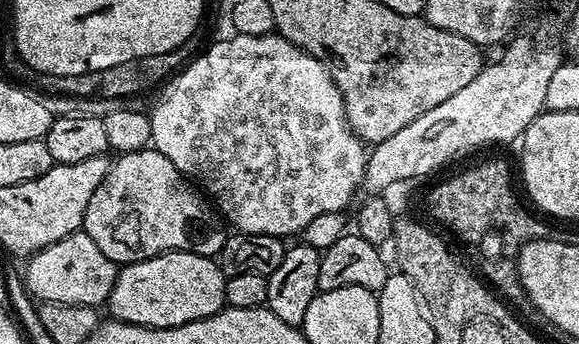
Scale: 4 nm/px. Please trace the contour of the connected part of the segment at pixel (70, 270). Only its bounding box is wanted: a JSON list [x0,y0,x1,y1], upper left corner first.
[24,231,119,307]

